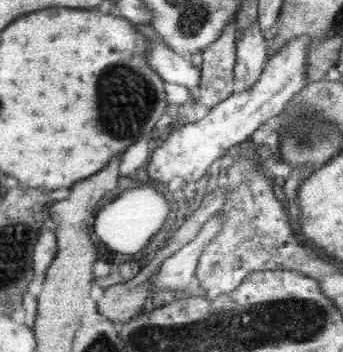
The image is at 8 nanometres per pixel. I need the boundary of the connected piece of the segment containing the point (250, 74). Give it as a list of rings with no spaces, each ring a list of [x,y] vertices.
[[[258,19],[245,31],[243,39],[238,41],[237,61],[235,66],[236,79],[251,89],[262,76],[270,58],[270,42],[267,43]]]

